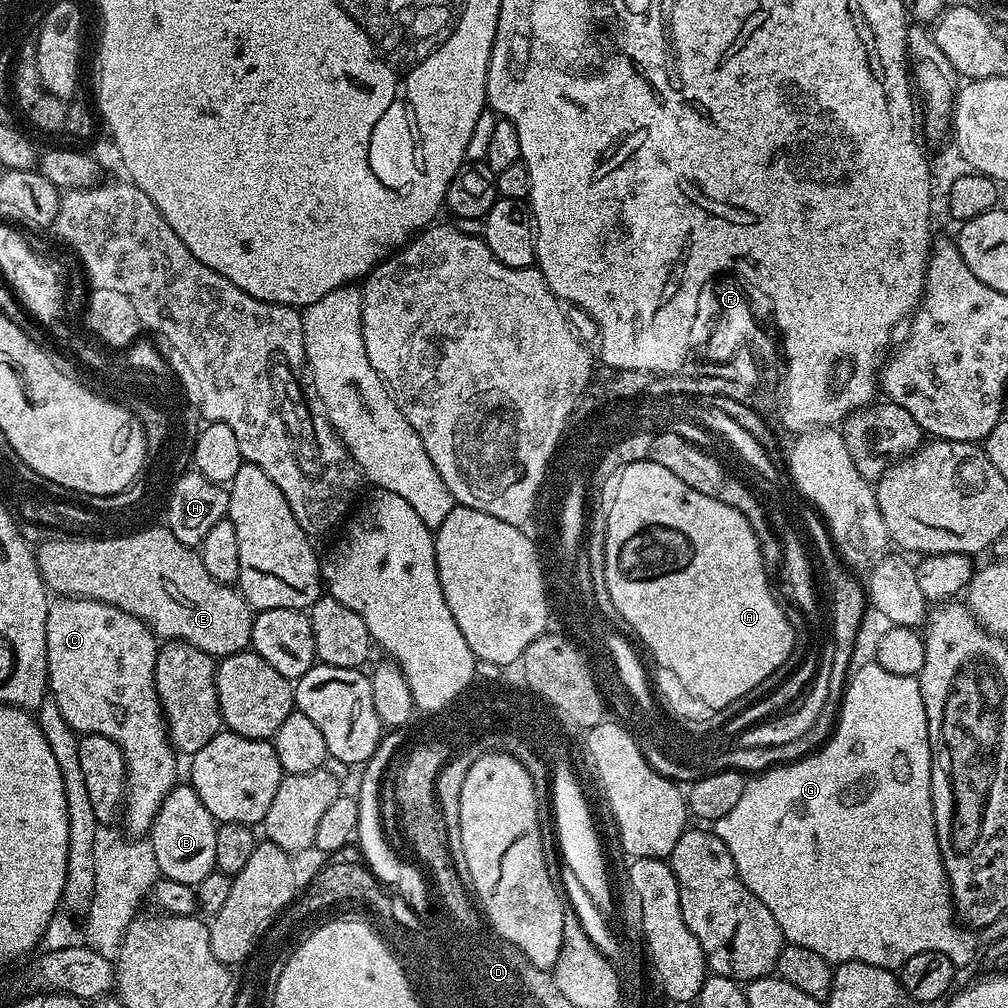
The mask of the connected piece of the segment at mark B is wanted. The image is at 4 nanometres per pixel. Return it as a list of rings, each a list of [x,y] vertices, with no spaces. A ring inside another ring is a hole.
[[[177,783],[162,802],[150,833],[150,843],[154,848],[161,877],[195,886],[202,882],[202,878],[206,878],[206,874],[217,871],[214,858],[217,827],[217,820],[210,814],[210,810],[206,810],[206,806],[202,806],[202,798],[198,798],[191,783]]]

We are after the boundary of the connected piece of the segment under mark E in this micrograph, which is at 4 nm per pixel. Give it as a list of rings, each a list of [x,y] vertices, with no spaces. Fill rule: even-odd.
[[[172,532],[109,540],[56,539],[41,539],[34,548],[44,587],[53,593],[106,602],[147,624],[161,641],[184,640],[213,658],[238,654],[251,645],[252,605],[233,585],[210,578],[199,551],[178,542]]]

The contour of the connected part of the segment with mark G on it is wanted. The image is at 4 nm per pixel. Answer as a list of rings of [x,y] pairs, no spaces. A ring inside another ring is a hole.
[[[875,662],[858,668],[851,673],[842,693],[840,712],[836,716],[836,726],[828,737],[828,743],[803,760],[770,768],[745,779],[742,798],[738,798],[734,810],[730,810],[730,814],[722,814],[722,818],[714,821],[716,837],[726,846],[726,850],[730,850],[730,858],[734,858],[734,866],[744,885],[758,898],[758,902],[766,905],[770,914],[774,914],[774,922],[778,922],[785,941],[814,950],[828,960],[830,965],[866,962],[870,966],[899,970],[906,958],[914,958],[914,954],[923,952],[946,954],[946,958],[950,958],[956,966],[968,964],[976,952],[976,940],[971,931],[965,930],[954,919],[952,891],[946,878],[944,859],[938,850],[932,805],[932,751],[919,679],[890,673]]]

